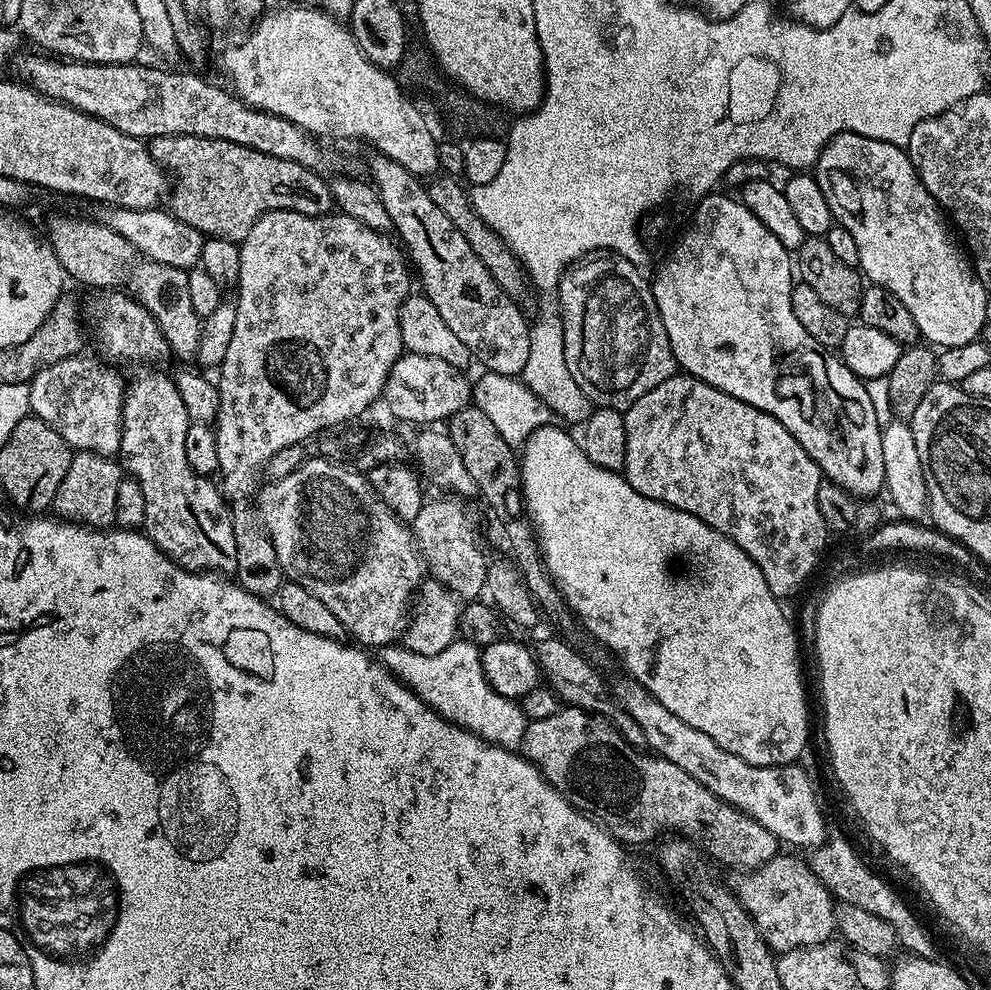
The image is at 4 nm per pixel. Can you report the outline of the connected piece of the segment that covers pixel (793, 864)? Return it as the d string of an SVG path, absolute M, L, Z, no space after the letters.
M778 854L762 867L741 871L737 876L740 877L731 881L730 887L773 953L809 948L833 939L836 932L834 897L812 873L807 859Z

